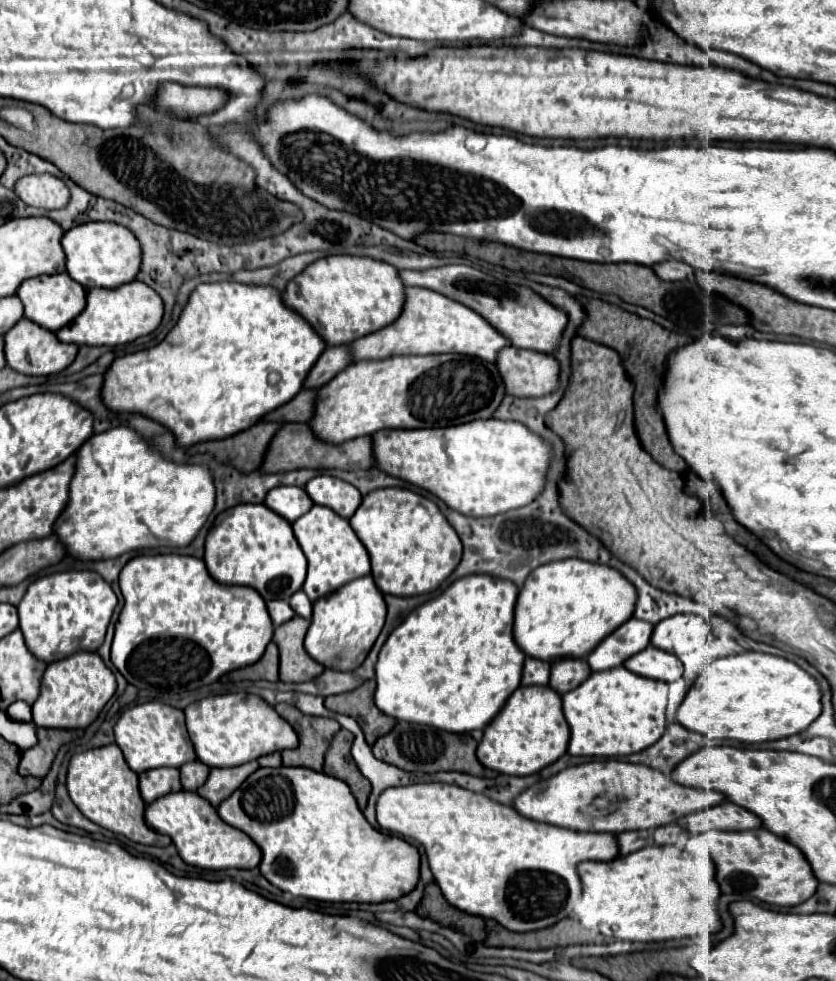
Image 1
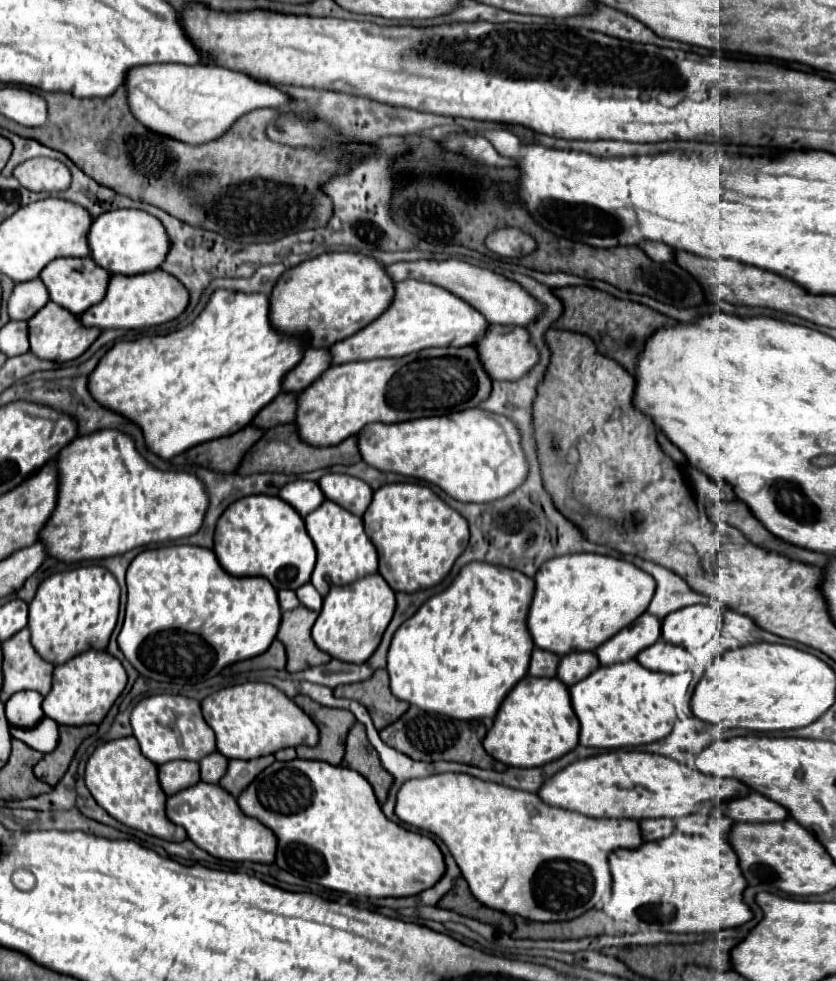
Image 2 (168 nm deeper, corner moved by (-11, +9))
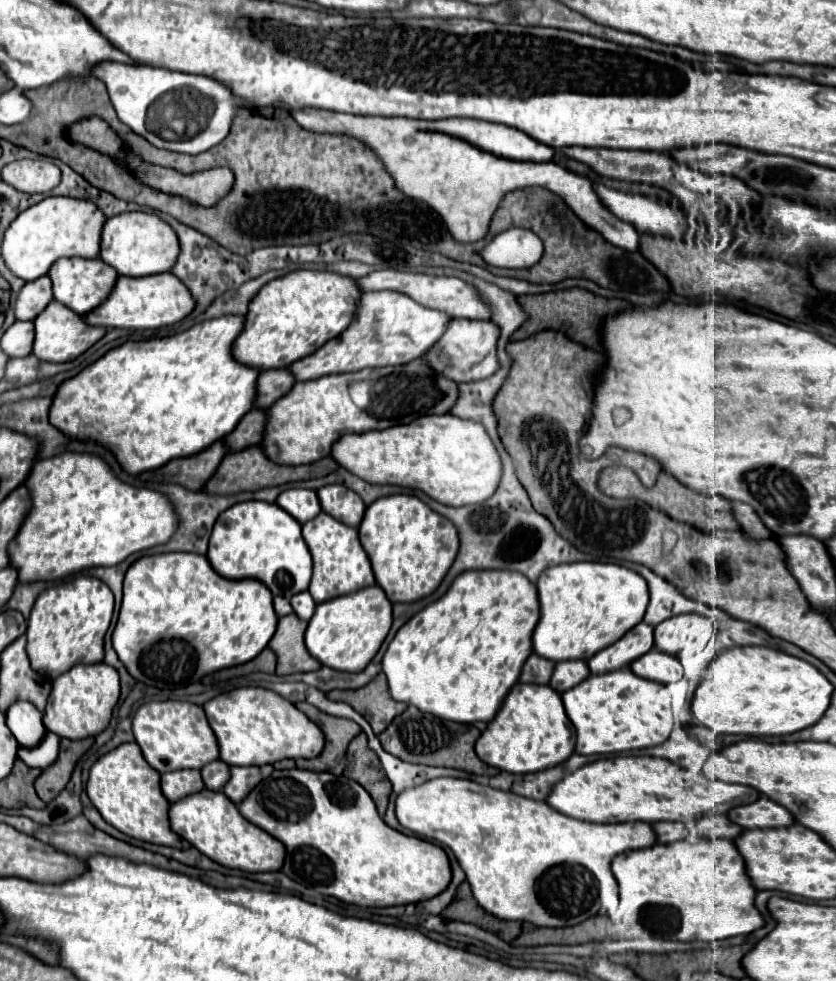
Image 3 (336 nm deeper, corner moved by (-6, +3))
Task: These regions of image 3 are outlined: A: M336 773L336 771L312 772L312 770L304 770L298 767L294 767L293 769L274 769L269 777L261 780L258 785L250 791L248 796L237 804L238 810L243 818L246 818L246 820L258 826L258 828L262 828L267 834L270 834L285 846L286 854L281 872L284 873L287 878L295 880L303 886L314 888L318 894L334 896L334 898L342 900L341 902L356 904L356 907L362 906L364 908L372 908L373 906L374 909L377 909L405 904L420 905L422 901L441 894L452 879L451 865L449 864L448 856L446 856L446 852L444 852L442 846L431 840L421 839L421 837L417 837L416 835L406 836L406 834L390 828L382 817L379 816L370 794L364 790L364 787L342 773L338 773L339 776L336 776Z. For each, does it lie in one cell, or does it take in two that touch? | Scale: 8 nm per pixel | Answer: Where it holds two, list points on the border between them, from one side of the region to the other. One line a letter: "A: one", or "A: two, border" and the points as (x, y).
A: one

